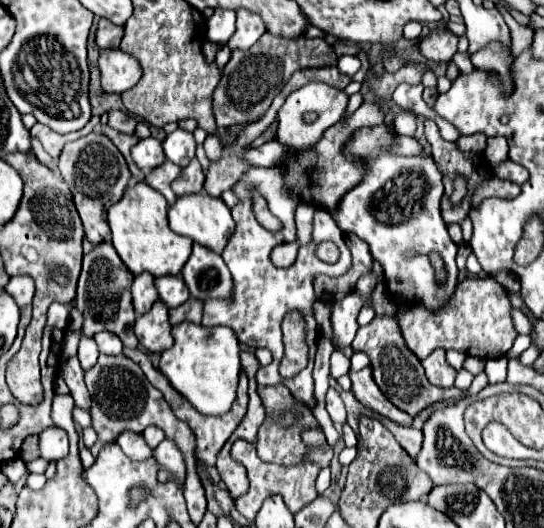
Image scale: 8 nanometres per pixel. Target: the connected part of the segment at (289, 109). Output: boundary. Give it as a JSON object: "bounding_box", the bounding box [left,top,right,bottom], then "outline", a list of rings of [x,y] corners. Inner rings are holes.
{"bounding_box":[277,82,349,152],"outline":[[[309,82],[303,88],[295,90],[279,110],[279,130],[277,130],[279,142],[293,148],[293,150],[299,150],[299,152],[303,152],[305,148],[311,148],[313,144],[317,144],[317,140],[323,136],[323,132],[329,126],[337,124],[343,118],[345,108],[347,108],[347,100],[349,98],[345,96],[343,90],[337,90],[337,88],[327,86],[323,82]],[[307,112],[317,114],[317,120],[313,124],[303,122],[303,114],[307,114]]]}

